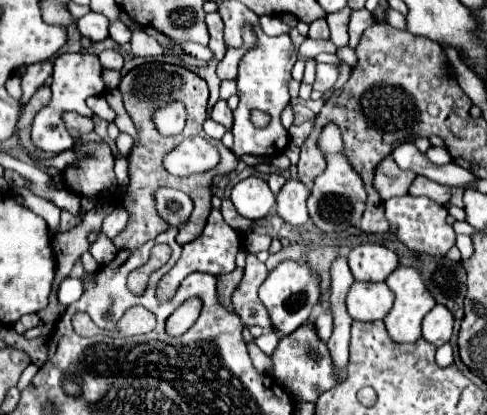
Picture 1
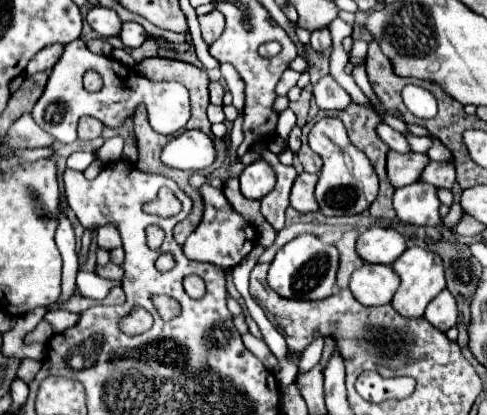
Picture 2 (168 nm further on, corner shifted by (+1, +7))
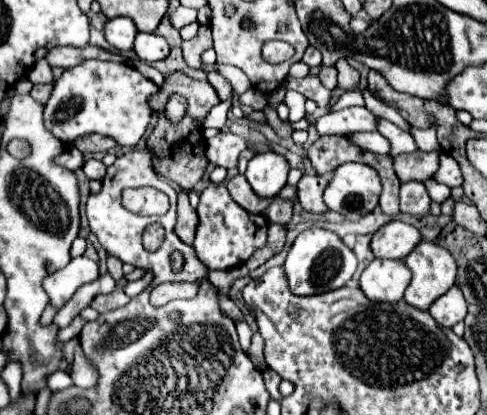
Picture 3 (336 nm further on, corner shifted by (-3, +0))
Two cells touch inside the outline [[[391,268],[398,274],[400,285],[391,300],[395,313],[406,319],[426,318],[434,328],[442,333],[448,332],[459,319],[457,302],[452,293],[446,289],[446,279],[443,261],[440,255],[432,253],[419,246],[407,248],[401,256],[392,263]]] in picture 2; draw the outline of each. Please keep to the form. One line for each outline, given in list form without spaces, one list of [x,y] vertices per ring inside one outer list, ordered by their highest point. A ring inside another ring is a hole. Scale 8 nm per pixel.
[[[419,246],[407,248],[401,256],[392,263],[391,268],[398,274],[400,285],[391,300],[395,313],[406,319],[420,319],[431,300],[446,289],[446,279],[443,261],[440,255],[432,253]]]
[[[444,289],[440,294],[437,294],[434,300],[431,300],[428,307],[426,307],[423,317],[442,333],[446,333],[451,328],[456,327],[459,312],[457,302],[452,293]]]

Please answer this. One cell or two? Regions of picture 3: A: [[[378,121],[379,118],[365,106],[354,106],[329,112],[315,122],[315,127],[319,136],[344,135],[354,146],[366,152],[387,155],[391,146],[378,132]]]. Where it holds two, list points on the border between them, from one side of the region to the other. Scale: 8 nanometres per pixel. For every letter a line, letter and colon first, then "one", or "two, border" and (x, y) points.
A: two, border (376, 130), (348, 131), (344, 135)

